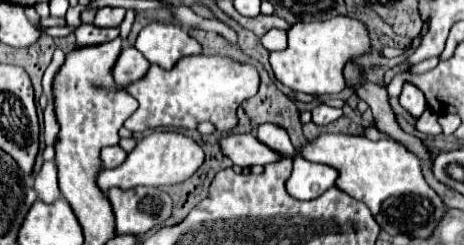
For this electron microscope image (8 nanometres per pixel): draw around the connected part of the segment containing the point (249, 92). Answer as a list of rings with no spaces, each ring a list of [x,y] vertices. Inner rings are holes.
[[[189,55],[181,57],[173,69],[151,65],[141,81],[133,81],[133,85],[121,89],[139,101],[137,111],[127,119],[127,129],[133,133],[155,127],[197,129],[203,121],[211,121],[217,131],[229,133],[237,127],[237,107],[257,93],[259,75],[253,65],[241,65],[227,57]]]

